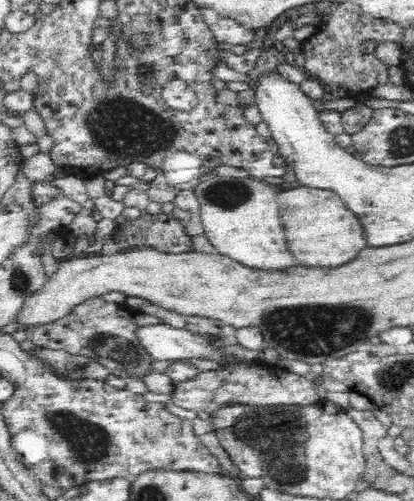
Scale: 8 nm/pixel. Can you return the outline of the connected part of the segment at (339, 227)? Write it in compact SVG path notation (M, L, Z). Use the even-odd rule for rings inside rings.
M301 185L278 193L286 250L299 265L335 268L351 263L368 245L365 228L334 191Z

